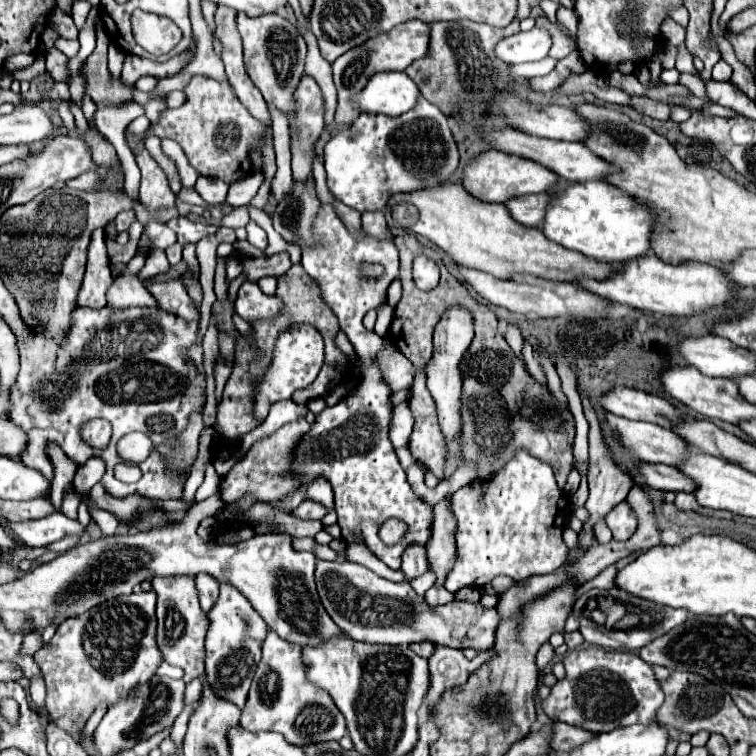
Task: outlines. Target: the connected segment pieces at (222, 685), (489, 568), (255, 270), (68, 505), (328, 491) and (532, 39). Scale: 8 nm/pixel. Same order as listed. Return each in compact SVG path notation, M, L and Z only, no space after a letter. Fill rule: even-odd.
M220 583L220 597L208 613L210 629L206 635L206 675L214 693L222 699L232 701L238 707L244 707L248 689L260 661L262 641L266 639L266 623L250 601L230 583Z
M516 449L514 457L490 479L464 485L454 493L452 511L458 517L458 561L446 579L446 589L452 593L462 587L480 587L478 575L482 571L486 573L486 583L496 575L522 581L530 575L552 573L566 561L566 551L570 551L562 541L568 519L568 499L556 485L554 469L532 457L526 449ZM466 499L470 499L470 503L482 499L482 503L470 507ZM482 515L486 515L486 519L482 519Z
M286 251L264 259L242 259L242 263L244 263L244 271L248 271L250 281L258 281L260 277L266 276L280 277L292 267L290 255Z
M72 489L72 491L68 491L68 493L64 495L64 499L62 499L62 509L60 509L60 511L62 511L64 515L76 519L76 509L78 509L80 501L82 501L82 495Z
M316 479L316 483L312 483L308 487L308 497L316 499L320 503L326 503L326 507L332 511L334 509L334 499L332 499L332 487L330 483L326 483L326 479Z
M534 27L530 31L520 31L512 37L502 39L496 45L498 59L506 63L526 63L526 61L540 61L548 55L552 47L552 37L546 29Z

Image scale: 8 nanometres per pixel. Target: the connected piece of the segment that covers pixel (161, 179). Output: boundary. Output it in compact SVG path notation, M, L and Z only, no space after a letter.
M126 141L132 149L136 163L142 171L142 185L140 185L140 203L144 203L148 209L164 209L170 205L172 191L168 187L166 175L162 171L154 171L156 163L148 155L144 141Z

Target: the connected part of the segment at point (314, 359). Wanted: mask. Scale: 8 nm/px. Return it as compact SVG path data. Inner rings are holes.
M308 323L302 325L292 325L286 331L282 331L282 335L276 339L276 347L272 353L272 361L264 373L264 377L258 381L258 385L254 385L254 419L264 421L270 407L276 401L282 399L290 399L292 393L296 389L304 389L308 387L324 361L324 343L322 343L322 335L318 333L316 327L310 327Z

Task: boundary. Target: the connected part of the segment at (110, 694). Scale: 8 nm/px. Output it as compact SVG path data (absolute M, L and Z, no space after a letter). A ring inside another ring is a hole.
M136 591L126 597L110 599L100 607L94 607L78 617L64 621L52 641L34 653L34 661L44 671L46 679L46 707L50 719L56 727L62 727L66 733L78 733L98 705L114 705L116 701L126 699L136 687L148 683L156 673L158 663L162 663L162 655L156 647L156 595L154 591Z

